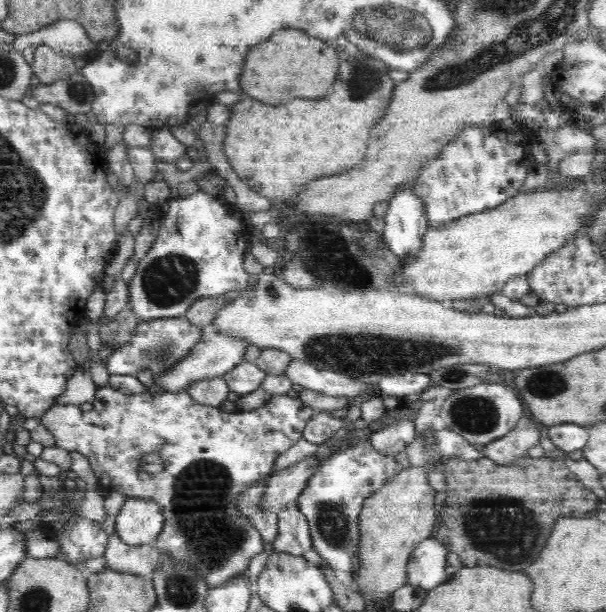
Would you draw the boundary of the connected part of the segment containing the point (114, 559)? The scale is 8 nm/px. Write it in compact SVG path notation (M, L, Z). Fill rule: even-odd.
M114 532L103 556L109 570L149 577L159 565L159 555L155 545L129 545Z

